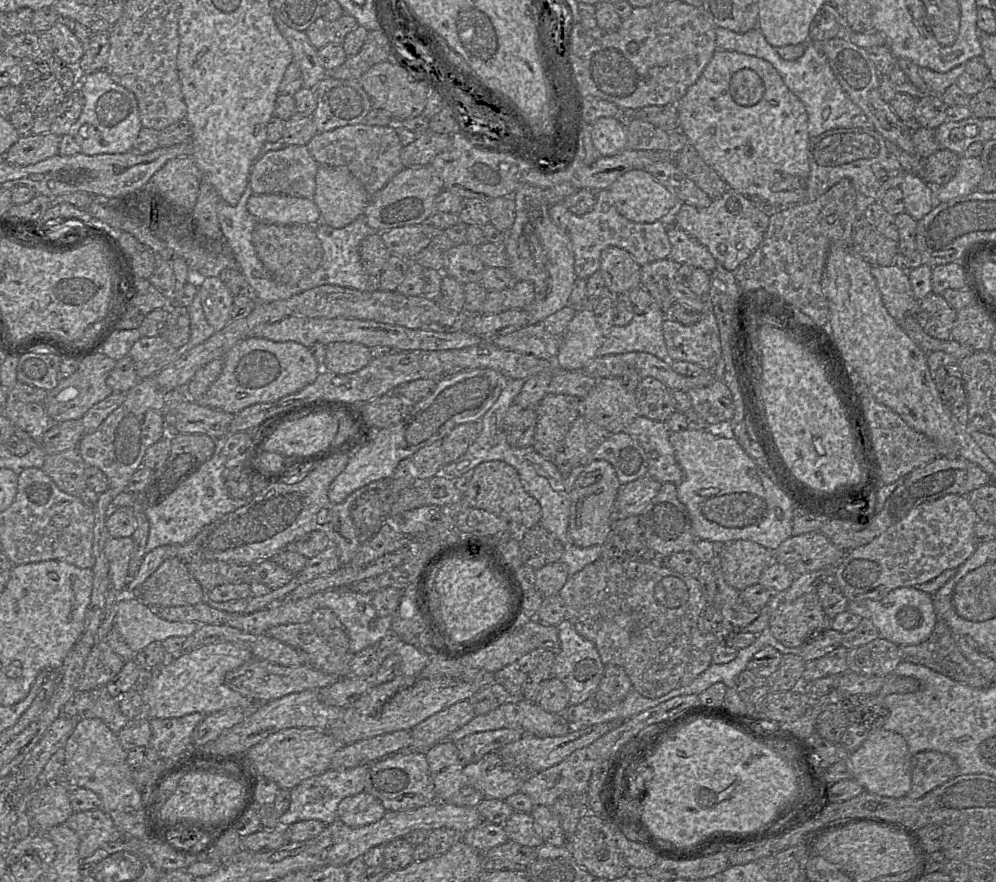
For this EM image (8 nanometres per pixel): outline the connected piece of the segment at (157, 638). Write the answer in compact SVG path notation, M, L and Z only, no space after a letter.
M122 595L117 603L114 628L121 634L124 641L134 653L144 649L152 642L163 642L174 636L188 637L196 632L201 625L195 622L167 621L158 615L158 610L142 600Z

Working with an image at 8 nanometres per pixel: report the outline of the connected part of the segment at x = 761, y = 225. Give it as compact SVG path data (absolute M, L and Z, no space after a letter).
M728 188L706 208L679 203L674 224L705 246L719 266L734 272L760 245L769 220L770 217L759 210L749 197Z

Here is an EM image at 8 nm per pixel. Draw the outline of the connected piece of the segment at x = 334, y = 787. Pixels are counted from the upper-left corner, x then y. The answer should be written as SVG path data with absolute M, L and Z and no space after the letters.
M362 765L346 770L328 769L324 773L308 778L290 789L291 802L288 810L279 817L279 826L288 827L296 822L305 820L319 820L325 825L337 819L339 803L348 796L364 791L365 776L370 765Z

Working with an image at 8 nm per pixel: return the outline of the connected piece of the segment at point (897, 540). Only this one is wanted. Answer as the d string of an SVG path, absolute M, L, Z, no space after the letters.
M946 494L941 498L933 501L924 502L915 508L912 508L902 519L891 525L885 532L873 539L866 545L857 547L853 550L846 551L844 558L836 565L833 575L833 582L839 587L843 595L850 601L858 600L882 600L892 590L900 587L915 587L927 583L938 577L945 570L959 568L975 551L976 539L974 533L974 525L978 520L977 515L972 507L972 503L967 496L957 494Z

